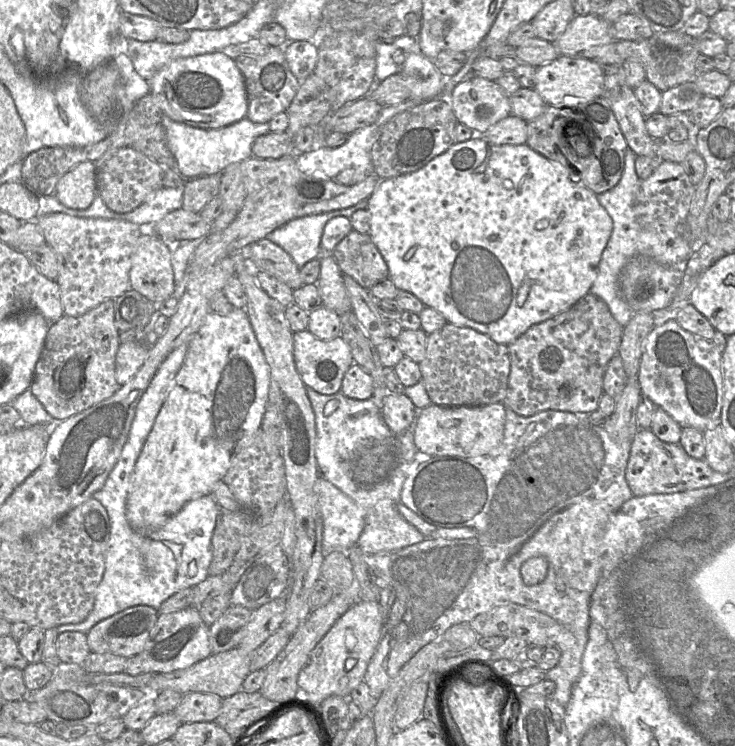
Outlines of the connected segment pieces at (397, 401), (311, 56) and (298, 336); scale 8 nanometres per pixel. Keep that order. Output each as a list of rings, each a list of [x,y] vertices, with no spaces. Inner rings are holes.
[[[388,394],[383,399],[381,414],[393,433],[402,433],[414,426],[418,409],[405,394]]]
[[[307,40],[295,41],[284,50],[290,71],[300,81],[314,72],[318,53],[318,47]]]
[[[308,329],[293,333],[293,355],[296,369],[305,386],[325,395],[340,391],[342,379],[354,363],[350,348],[341,335],[334,339],[322,340]]]

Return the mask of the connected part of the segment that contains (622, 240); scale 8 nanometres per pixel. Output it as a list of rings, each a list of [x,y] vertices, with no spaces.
[[[628,148],[620,181],[612,189],[597,195],[599,203],[612,218],[613,230],[602,253],[598,274],[590,293],[601,298],[607,304],[611,314],[623,328],[635,313],[624,299],[620,287],[622,270],[628,261],[635,256],[646,256],[671,268],[683,268],[684,272],[689,258],[700,247],[698,242],[689,243],[677,230],[646,229],[637,223],[634,214],[634,201],[642,181],[637,176],[635,169],[637,156],[633,150]]]

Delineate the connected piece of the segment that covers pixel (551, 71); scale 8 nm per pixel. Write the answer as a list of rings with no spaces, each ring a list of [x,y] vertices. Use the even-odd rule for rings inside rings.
[[[559,56],[536,67],[533,88],[547,105],[558,105],[571,100],[587,101],[601,97],[604,93],[604,67],[586,58]]]

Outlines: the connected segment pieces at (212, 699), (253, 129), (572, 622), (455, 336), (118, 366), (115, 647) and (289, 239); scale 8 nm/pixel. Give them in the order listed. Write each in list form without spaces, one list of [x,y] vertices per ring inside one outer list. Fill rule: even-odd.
[[[191,692],[183,694],[174,713],[184,723],[212,722],[219,715],[222,700],[213,693]]]
[[[164,117],[162,124],[167,142],[176,160],[176,169],[184,178],[220,174],[232,163],[241,163],[252,157],[252,144],[255,139],[270,131],[268,123],[257,123],[245,117],[238,122],[221,128],[203,129]]]
[[[505,407],[506,419],[504,435],[500,445],[488,454],[474,457],[460,456],[432,456],[431,458],[414,463],[409,468],[409,474],[403,483],[400,494],[400,501],[409,509],[415,512],[426,522],[441,528],[449,527],[472,527],[477,531],[474,538],[468,539],[443,539],[425,538],[419,543],[412,544],[402,549],[390,552],[367,554],[365,561],[370,570],[376,576],[376,584],[380,591],[384,587],[392,587],[396,596],[406,602],[406,610],[402,620],[393,628],[385,627],[379,644],[371,658],[362,681],[365,681],[370,688],[371,695],[377,700],[390,682],[397,676],[402,667],[425,645],[442,635],[451,626],[459,623],[469,623],[477,615],[484,613],[491,608],[504,604],[519,604],[547,614],[562,625],[562,631],[558,636],[555,647],[560,650],[561,657],[558,664],[546,672],[546,678],[555,683],[553,698],[565,706],[568,704],[573,688],[577,683],[582,671],[582,659],[588,642],[589,628],[589,604],[591,595],[600,577],[603,554],[604,537],[607,524],[611,517],[632,498],[632,494],[625,478],[625,470],[629,459],[632,440],[615,440],[602,426],[594,426],[588,420],[590,413],[573,413],[559,410],[544,410],[532,416],[521,416],[512,409]],[[531,557],[543,557],[548,563],[548,570],[545,579],[536,585],[526,585],[521,577],[521,565]]]
[[[447,323],[427,336],[426,353],[419,363],[421,381],[431,403],[440,406],[484,406],[503,402],[510,374],[508,346],[475,329]]]
[[[138,341],[120,343],[115,358],[115,379],[119,386],[136,375],[147,358],[149,347]]]
[[[149,605],[132,606],[107,617],[86,633],[91,653],[111,653],[126,658],[140,654],[150,640],[158,617],[158,609]]]
[[[363,200],[348,208],[292,219],[272,231],[267,238],[282,247],[296,265],[302,268],[308,261],[319,258],[327,222],[337,216],[350,218],[354,213],[353,209],[361,202]]]

